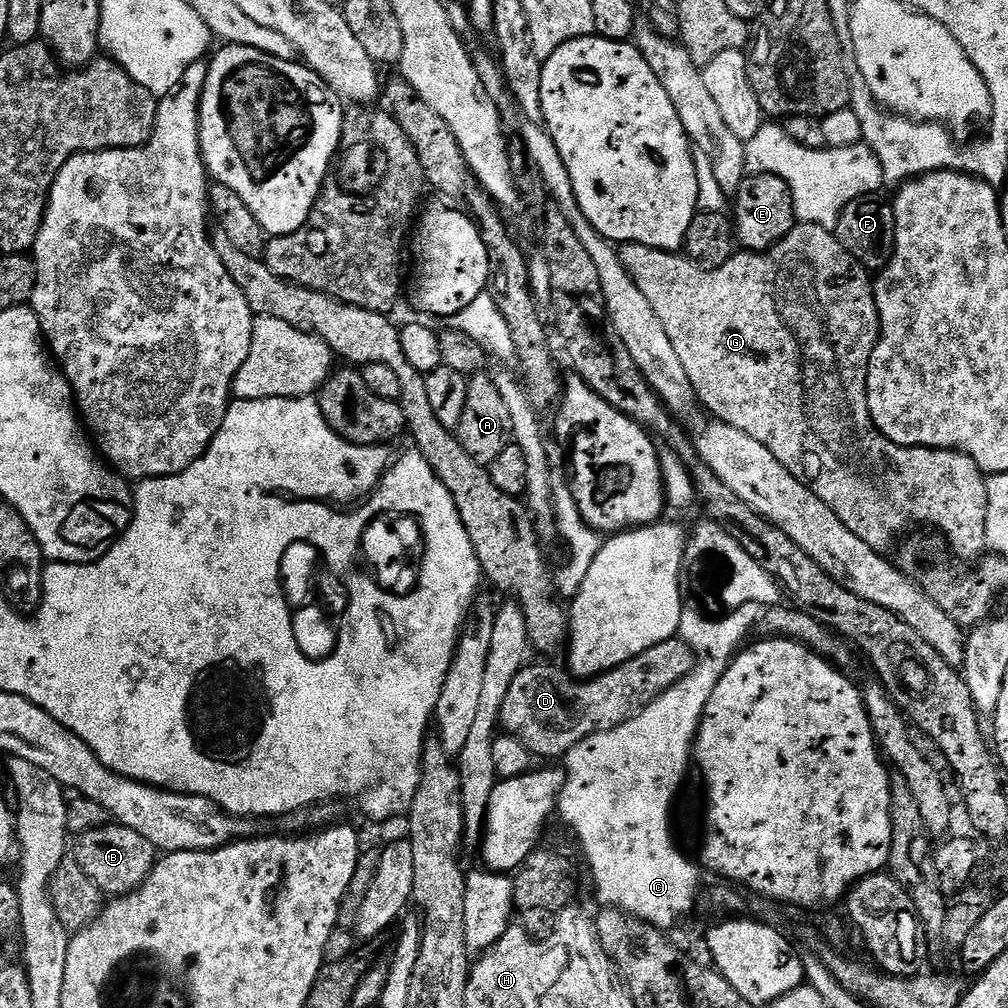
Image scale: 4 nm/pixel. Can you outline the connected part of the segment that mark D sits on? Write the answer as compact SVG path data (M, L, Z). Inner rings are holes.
M673 638L658 646L650 646L650 650L638 654L638 658L630 658L630 662L622 662L622 666L591 678L574 678L571 672L563 667L555 668L552 664L529 663L521 669L507 691L506 700L501 706L499 727L507 735L523 742L532 751L533 757L545 756L548 762L555 761L552 760L555 756L567 757L568 752L578 746L578 742L633 720L647 704L654 702L654 698L690 675L696 668L697 659L695 650L686 641Z

